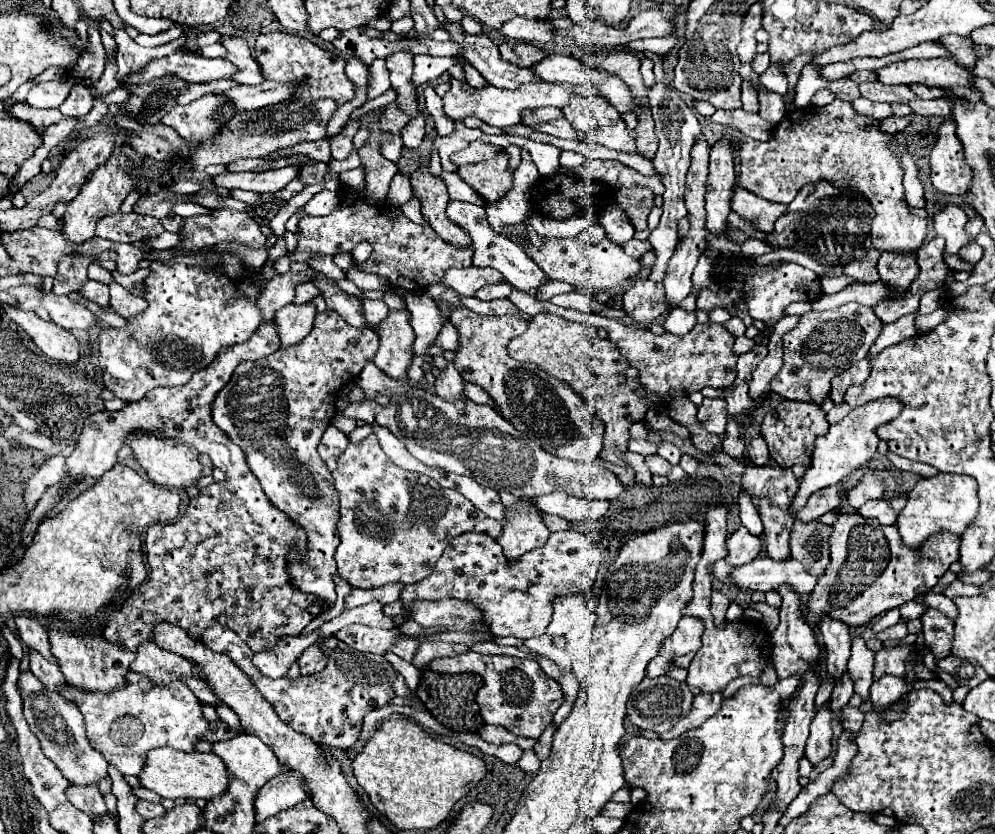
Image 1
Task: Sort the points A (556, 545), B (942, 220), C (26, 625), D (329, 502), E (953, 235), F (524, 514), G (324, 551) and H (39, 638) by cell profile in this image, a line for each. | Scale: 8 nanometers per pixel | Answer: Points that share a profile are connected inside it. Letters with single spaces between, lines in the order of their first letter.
A
B E
C H
D G
F

